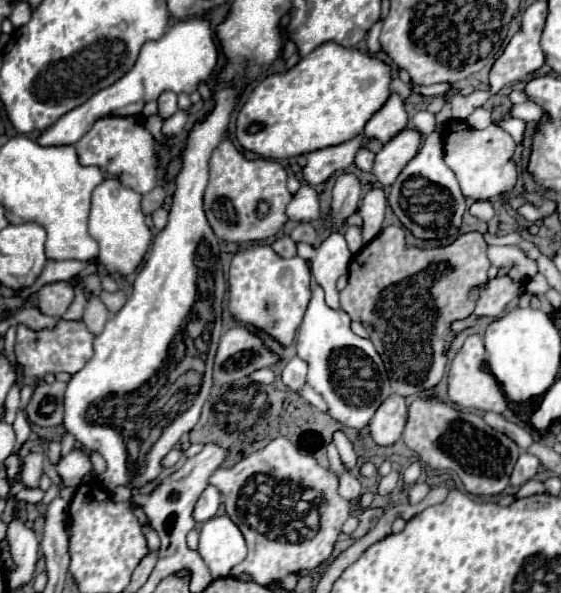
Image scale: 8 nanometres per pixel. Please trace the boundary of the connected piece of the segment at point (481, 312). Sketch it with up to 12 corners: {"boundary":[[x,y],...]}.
{"boundary":[[508,275],[490,279],[474,313],[452,325],[454,333],[478,317],[494,317],[514,297],[518,285]]}

